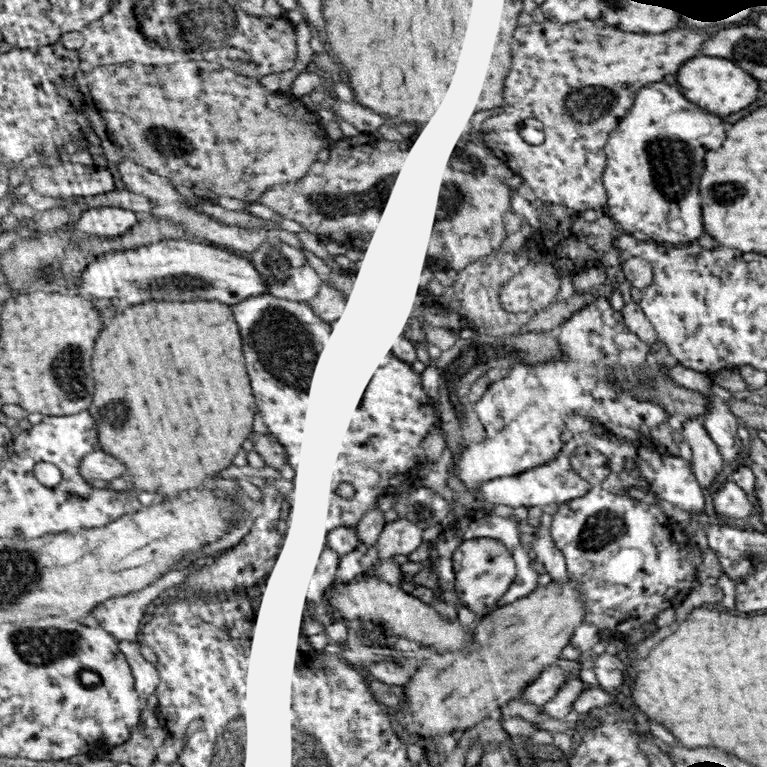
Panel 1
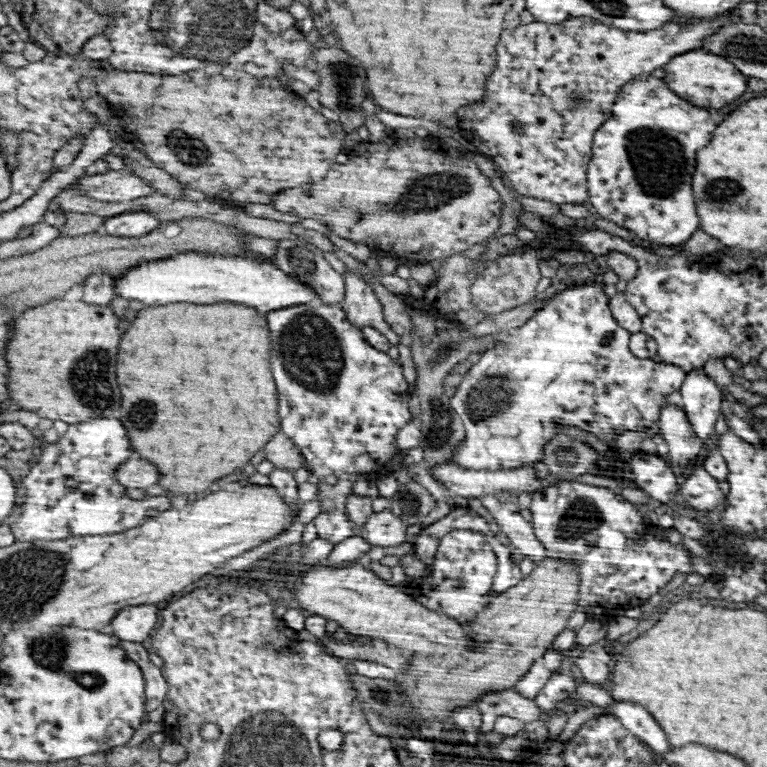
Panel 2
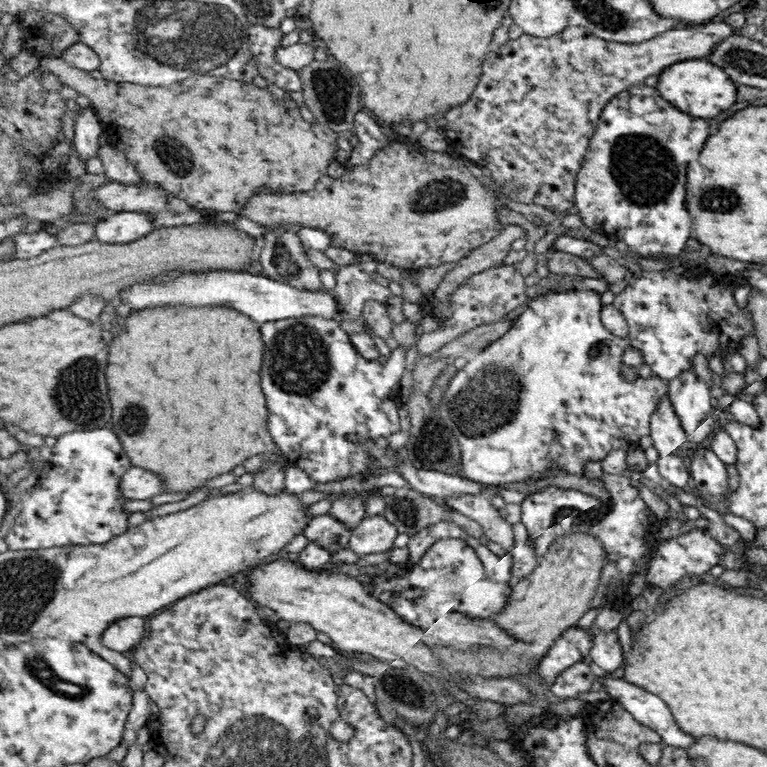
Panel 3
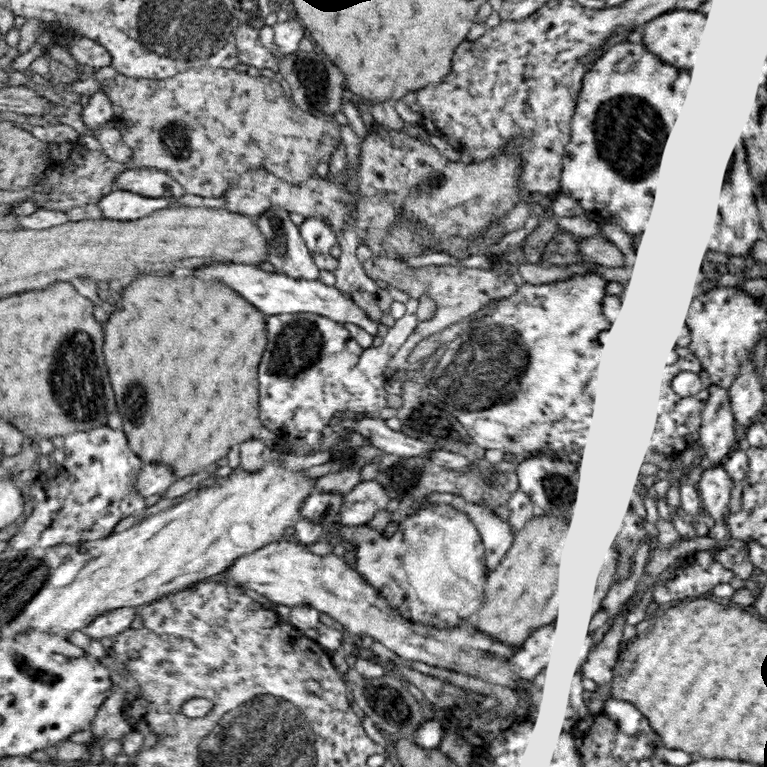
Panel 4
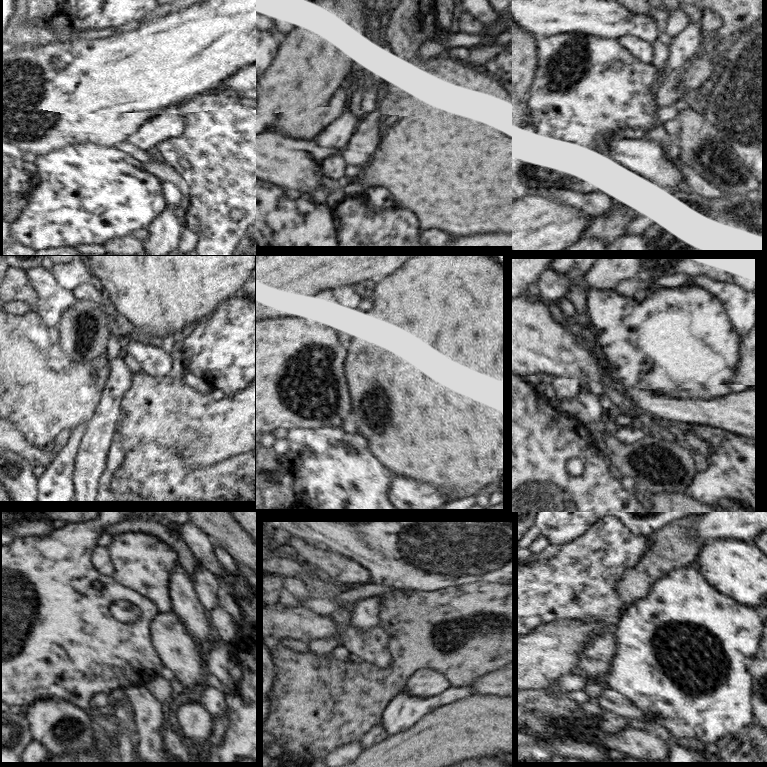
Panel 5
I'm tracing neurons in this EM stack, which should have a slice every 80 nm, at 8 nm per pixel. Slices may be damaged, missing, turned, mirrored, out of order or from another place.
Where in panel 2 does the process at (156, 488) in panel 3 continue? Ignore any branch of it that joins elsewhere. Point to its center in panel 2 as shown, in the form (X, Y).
(137, 473)

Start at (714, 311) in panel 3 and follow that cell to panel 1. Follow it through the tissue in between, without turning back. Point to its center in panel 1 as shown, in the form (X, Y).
(709, 309)

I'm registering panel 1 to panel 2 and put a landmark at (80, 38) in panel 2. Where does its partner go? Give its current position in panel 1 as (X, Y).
(52, 30)

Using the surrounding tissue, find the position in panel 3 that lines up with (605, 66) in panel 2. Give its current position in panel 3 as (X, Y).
(593, 76)

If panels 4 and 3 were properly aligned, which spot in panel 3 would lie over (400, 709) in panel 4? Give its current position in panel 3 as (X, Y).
(425, 701)

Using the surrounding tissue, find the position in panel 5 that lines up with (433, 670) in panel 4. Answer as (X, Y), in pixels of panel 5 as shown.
(700, 426)

